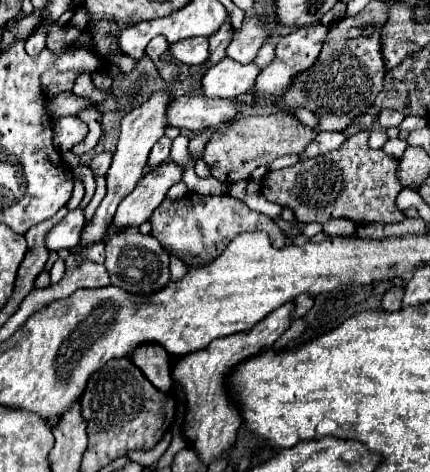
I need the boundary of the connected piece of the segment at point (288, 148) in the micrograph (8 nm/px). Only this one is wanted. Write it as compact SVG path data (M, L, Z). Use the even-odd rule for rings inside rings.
M288 112L238 118L228 130L222 130L210 138L202 158L208 162L216 180L236 184L250 178L252 170L258 166L268 166L284 154L300 154L312 142L312 138L316 138L316 134L318 132L314 128L304 126L294 114Z

